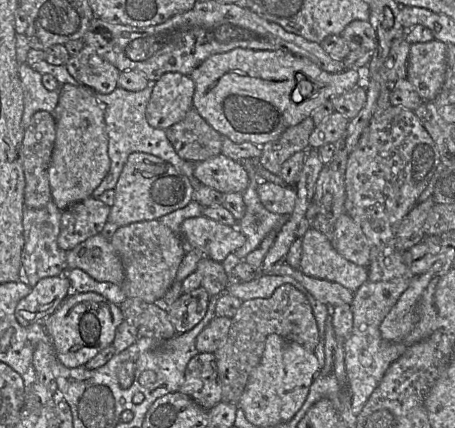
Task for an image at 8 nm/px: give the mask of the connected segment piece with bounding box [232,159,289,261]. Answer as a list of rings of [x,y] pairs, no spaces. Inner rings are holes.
[[[258,159],[240,160],[240,162],[249,173],[249,185],[242,192],[245,213],[236,227],[245,235],[246,241],[243,246],[232,253],[243,261],[270,232],[278,231],[287,222],[289,215],[273,213],[262,205],[257,193],[257,185],[261,181],[257,177],[255,166]]]

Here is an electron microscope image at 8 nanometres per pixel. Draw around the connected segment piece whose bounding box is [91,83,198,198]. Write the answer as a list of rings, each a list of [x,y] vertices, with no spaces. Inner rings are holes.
[[[150,83],[141,91],[129,91],[117,86],[109,94],[95,92],[96,98],[104,106],[110,168],[101,183],[94,189],[92,197],[98,198],[104,191],[115,188],[128,156],[134,152],[143,152],[160,157],[188,176],[191,182],[194,180],[194,166],[198,162],[190,162],[180,158],[168,140],[166,131],[150,126],[146,119],[146,107],[152,93],[152,88],[153,83]]]

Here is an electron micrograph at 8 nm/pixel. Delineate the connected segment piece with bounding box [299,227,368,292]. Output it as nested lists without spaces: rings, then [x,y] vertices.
[[[314,227],[302,238],[299,270],[307,276],[337,282],[352,292],[368,280],[368,268],[341,256],[326,235]]]

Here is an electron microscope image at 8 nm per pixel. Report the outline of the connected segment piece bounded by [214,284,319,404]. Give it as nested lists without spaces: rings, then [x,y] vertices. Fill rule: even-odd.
[[[291,284],[279,286],[269,298],[243,301],[231,318],[226,340],[214,352],[223,402],[239,403],[251,371],[261,360],[266,338],[273,333],[313,352],[319,343],[319,330],[311,305],[307,297]]]

